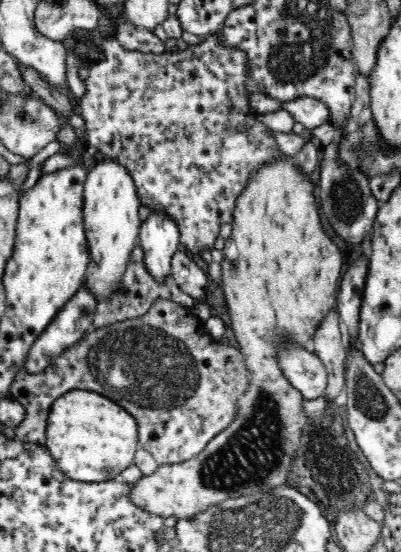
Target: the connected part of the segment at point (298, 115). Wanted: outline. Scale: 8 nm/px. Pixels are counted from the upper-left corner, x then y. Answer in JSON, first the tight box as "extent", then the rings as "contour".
{"extent":[283,96,331,130],"contour":[[[303,96],[293,102],[287,102],[283,108],[286,108],[295,117],[296,122],[301,122],[311,130],[331,122],[331,109],[317,98]]]}

